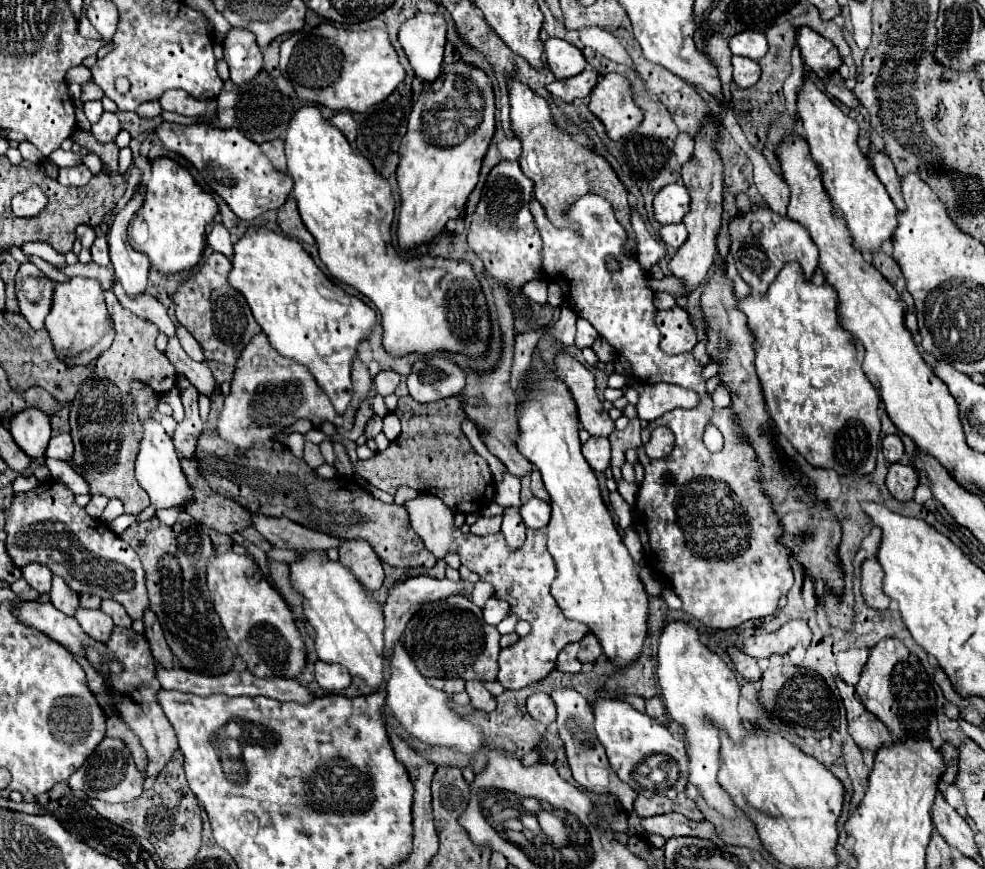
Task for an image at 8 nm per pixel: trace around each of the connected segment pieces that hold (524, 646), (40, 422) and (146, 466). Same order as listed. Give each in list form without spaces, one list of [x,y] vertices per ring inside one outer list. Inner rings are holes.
[[[423,494],[415,500],[405,502],[411,528],[421,536],[427,550],[431,550],[437,559],[444,559],[447,552],[455,552],[461,558],[461,564],[469,570],[477,572],[481,580],[489,582],[495,588],[495,596],[499,600],[509,602],[511,612],[515,612],[521,620],[531,622],[529,636],[521,638],[515,646],[503,648],[499,654],[499,676],[497,680],[505,688],[525,688],[527,684],[543,680],[555,666],[557,654],[569,642],[579,642],[589,628],[581,622],[567,620],[563,616],[557,600],[551,596],[551,582],[557,576],[555,562],[545,548],[545,532],[543,530],[529,530],[523,548],[517,552],[509,550],[505,538],[501,534],[489,536],[475,536],[471,532],[463,532],[453,524],[451,510],[431,494]]]
[[[27,408],[15,414],[9,420],[9,432],[13,434],[17,446],[33,460],[45,454],[47,444],[51,440],[49,418],[37,408]]]
[[[153,416],[143,420],[141,426],[143,426],[143,436],[139,440],[139,452],[137,452],[137,462],[135,462],[135,478],[137,478],[139,485],[149,494],[151,504],[139,514],[124,513],[113,520],[110,528],[116,535],[121,535],[134,522],[152,518],[159,508],[173,508],[173,506],[183,508],[183,504],[193,498],[191,488],[189,488],[189,484],[187,484],[187,480],[185,480],[183,472],[181,472],[179,456],[177,456],[177,452],[173,448],[171,438],[163,430],[163,426],[157,420],[153,420]]]

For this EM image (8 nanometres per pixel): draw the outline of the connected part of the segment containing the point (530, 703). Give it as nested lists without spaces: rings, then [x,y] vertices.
[[[535,692],[527,698],[527,712],[543,724],[551,724],[555,720],[555,704],[545,692]]]

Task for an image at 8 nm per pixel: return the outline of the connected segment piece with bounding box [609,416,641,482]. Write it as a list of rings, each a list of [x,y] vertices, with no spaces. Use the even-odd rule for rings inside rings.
[[[631,418],[629,420],[629,426],[619,432],[615,430],[611,436],[609,436],[609,442],[611,442],[611,450],[613,450],[613,460],[611,460],[611,470],[613,470],[613,478],[615,482],[621,482],[623,476],[621,476],[621,466],[625,464],[625,450],[629,448],[637,448],[641,444],[641,426],[639,426],[639,418]]]

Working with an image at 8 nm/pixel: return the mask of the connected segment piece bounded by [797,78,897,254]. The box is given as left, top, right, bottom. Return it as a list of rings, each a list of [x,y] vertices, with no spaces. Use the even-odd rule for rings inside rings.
[[[805,78],[803,90],[799,94],[797,114],[805,128],[805,140],[809,144],[811,158],[815,160],[827,196],[833,204],[833,214],[841,214],[845,226],[853,238],[853,246],[859,252],[875,254],[881,250],[883,242],[893,238],[897,208],[891,202],[885,186],[877,180],[871,164],[863,156],[861,148],[855,144],[859,126],[853,118],[843,114],[811,80]]]

